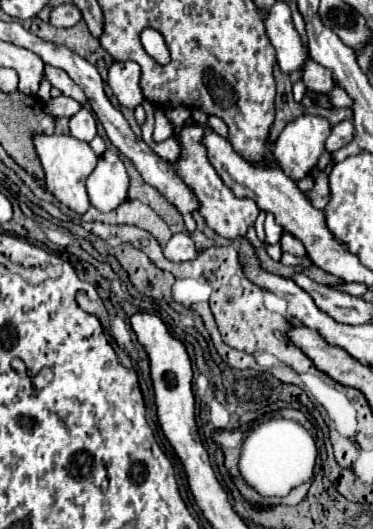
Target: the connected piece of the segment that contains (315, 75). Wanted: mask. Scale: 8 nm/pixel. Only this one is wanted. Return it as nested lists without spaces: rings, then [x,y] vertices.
[[[307,63],[305,65],[303,83],[309,91],[317,91],[317,93],[327,93],[335,87],[335,83],[331,79],[331,71],[321,67],[319,63]]]

